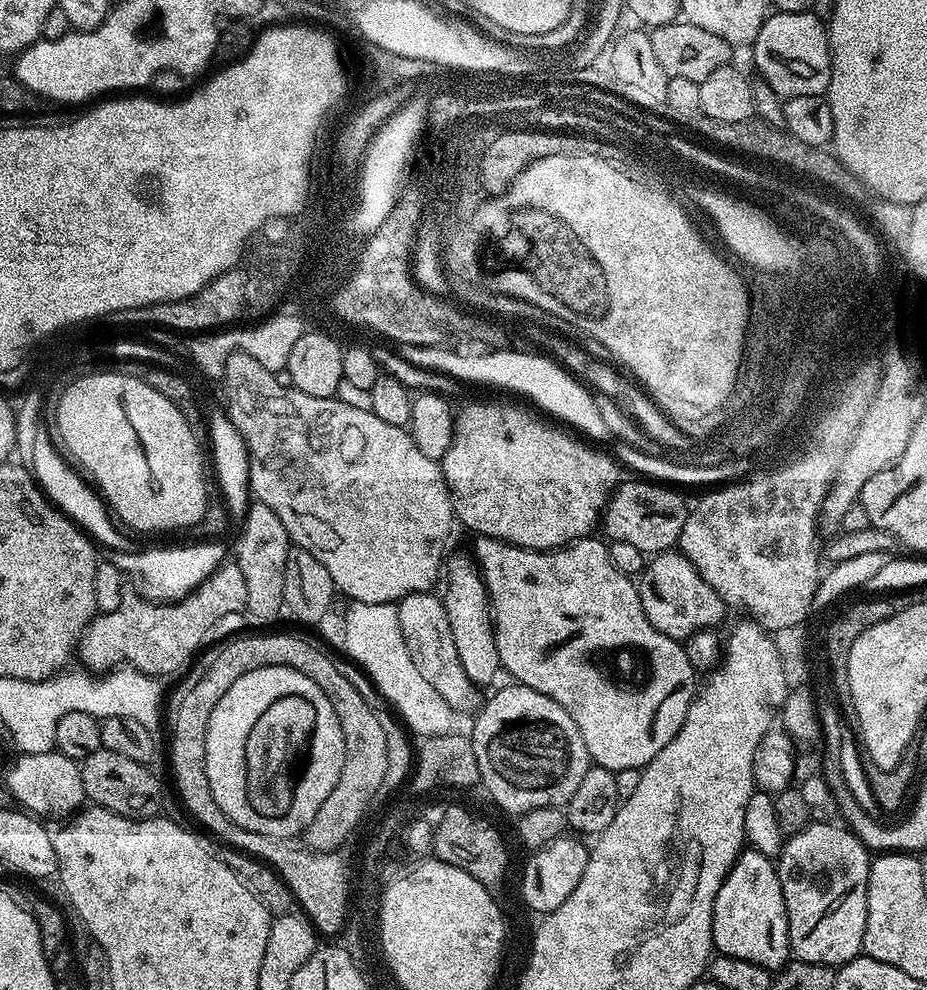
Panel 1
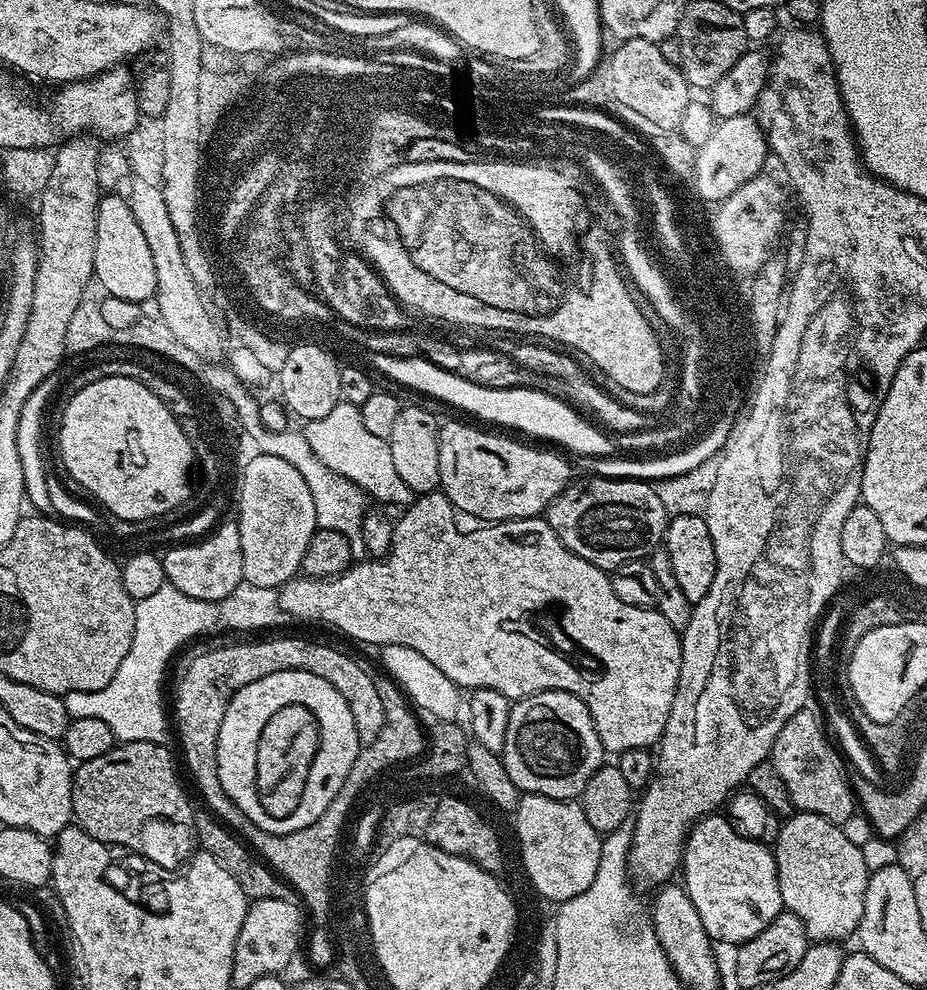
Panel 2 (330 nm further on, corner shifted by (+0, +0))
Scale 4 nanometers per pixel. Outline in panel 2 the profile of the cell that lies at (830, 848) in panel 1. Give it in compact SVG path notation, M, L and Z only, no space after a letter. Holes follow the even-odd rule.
M796 812L787 817L781 823L780 833L776 836L774 841L774 855L776 858L776 873L778 874L778 890L782 894L782 902L787 911L798 914L798 918L802 922L802 926L806 930L809 941L812 942L844 942L848 935L855 933L859 929L862 922L862 910L864 909L864 899L866 898L866 886L868 885L868 878L870 871L863 862L863 850L859 843L851 840L850 837L844 833L845 829L841 825L830 822L826 818L822 818L818 814L810 814L809 812Z

